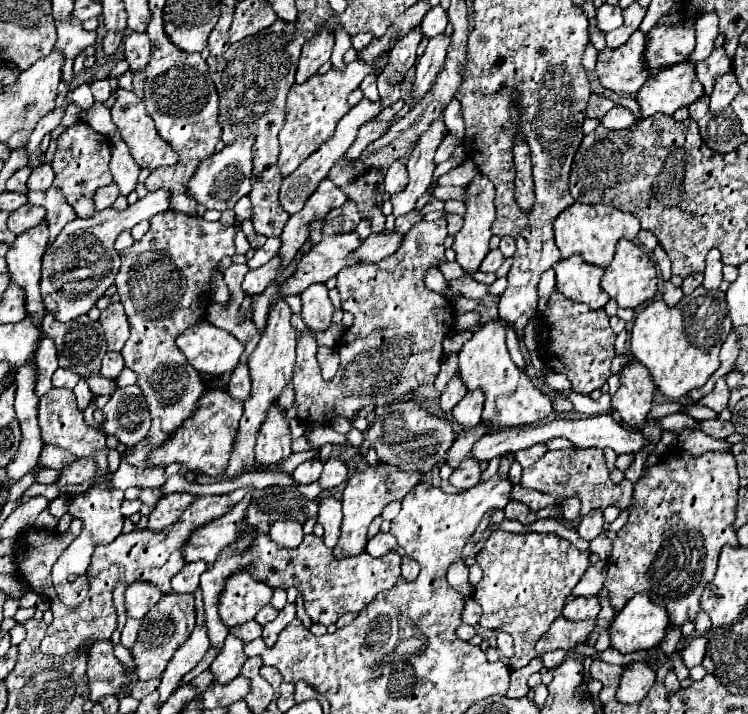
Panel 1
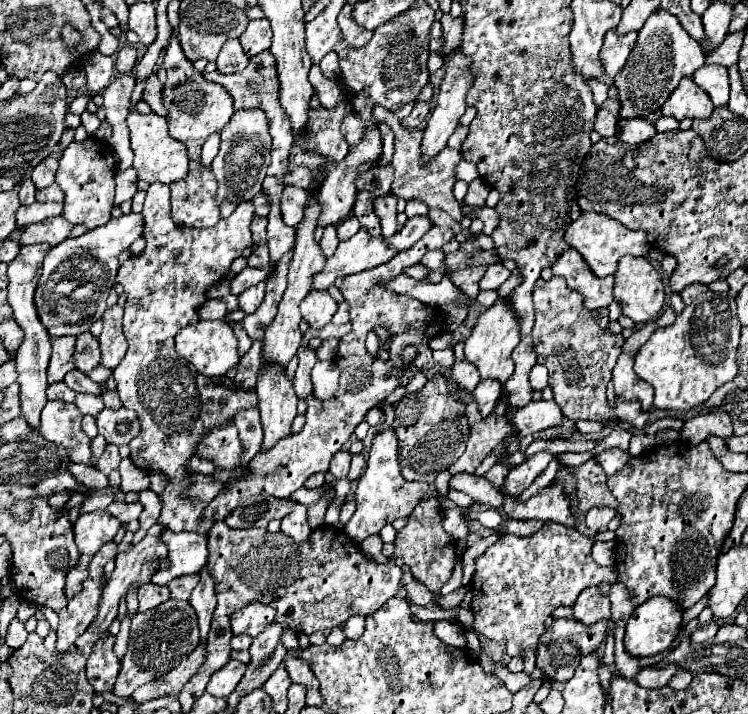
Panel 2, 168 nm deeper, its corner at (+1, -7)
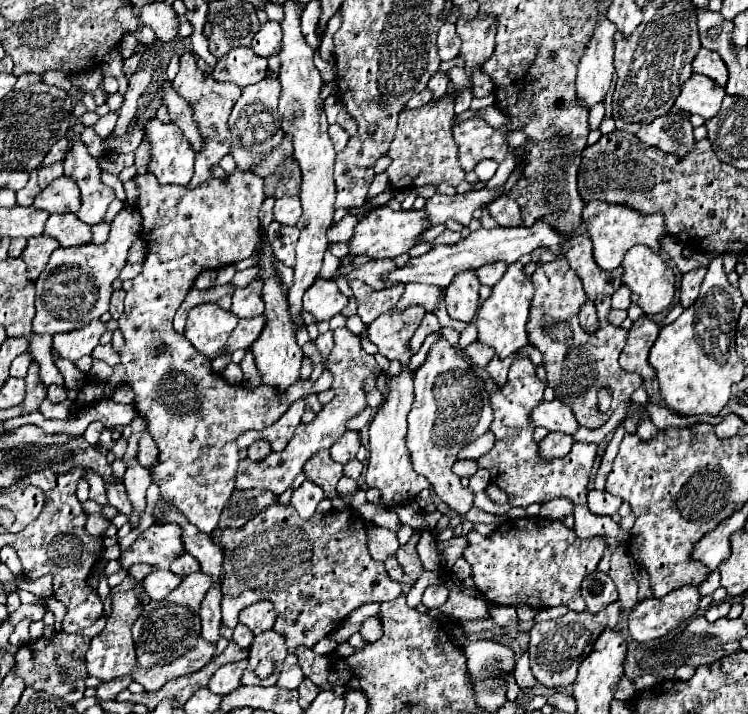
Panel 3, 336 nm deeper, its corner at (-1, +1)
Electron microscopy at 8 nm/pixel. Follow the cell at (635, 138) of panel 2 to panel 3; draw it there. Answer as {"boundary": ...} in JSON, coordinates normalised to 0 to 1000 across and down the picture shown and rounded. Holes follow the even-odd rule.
{"boundary":[[[900,153],[897,161],[884,161],[873,172],[857,178],[852,186],[854,197],[878,206],[884,211],[897,211],[900,217],[918,217],[929,200],[926,175],[916,155]]]}

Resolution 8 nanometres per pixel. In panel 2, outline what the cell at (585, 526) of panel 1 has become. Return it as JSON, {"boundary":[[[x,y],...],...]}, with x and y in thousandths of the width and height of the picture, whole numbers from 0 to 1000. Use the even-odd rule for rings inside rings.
{"boundary":[[[790,710],[782,721],[782,732],[790,744],[801,744],[803,738],[809,738],[820,724],[822,724],[822,713],[817,710]]]}

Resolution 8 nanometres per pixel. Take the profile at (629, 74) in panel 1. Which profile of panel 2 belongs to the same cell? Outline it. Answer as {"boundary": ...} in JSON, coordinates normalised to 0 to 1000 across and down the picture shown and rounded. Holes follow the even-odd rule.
{"boundary":[[[825,41],[811,43],[803,71],[803,83],[806,83],[806,94],[811,94],[811,105],[822,108],[830,99],[833,88],[838,85],[838,77],[849,66],[849,55],[852,55],[852,43],[836,49],[828,49]]]}

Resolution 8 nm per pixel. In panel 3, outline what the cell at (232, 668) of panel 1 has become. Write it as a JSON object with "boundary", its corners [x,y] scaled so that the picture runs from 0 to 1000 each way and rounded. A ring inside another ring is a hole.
{"boundary":[[[330,923],[298,931],[279,951],[279,965],[293,973],[306,973],[306,968],[314,968],[322,959],[322,945],[325,945],[328,934],[330,934]]]}

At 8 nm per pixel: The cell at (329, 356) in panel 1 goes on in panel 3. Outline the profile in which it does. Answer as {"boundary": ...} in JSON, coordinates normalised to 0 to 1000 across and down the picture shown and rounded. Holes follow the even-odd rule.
{"boundary":[[[314,237],[303,245],[301,256],[285,248],[255,268],[239,259],[215,259],[210,256],[210,248],[205,242],[183,245],[180,254],[186,256],[183,293],[191,304],[191,329],[199,340],[199,357],[191,368],[189,382],[178,391],[178,402],[170,408],[167,436],[159,447],[159,461],[167,472],[162,511],[170,520],[170,539],[180,550],[178,570],[194,592],[194,604],[213,626],[213,648],[202,660],[202,668],[213,679],[218,702],[223,707],[237,710],[237,716],[247,721],[250,730],[258,732],[266,744],[282,749],[314,679],[314,660],[320,648],[320,629],[314,623],[314,612],[333,601],[354,601],[365,595],[397,559],[443,545],[445,522],[432,520],[421,536],[400,532],[378,553],[370,553],[370,548],[365,548],[365,542],[358,539],[349,539],[333,548],[322,538],[306,538],[295,531],[295,525],[287,525],[282,508],[269,494],[263,494],[263,489],[245,469],[231,461],[237,427],[245,424],[245,416],[253,410],[258,394],[271,377],[295,377],[306,368],[320,368],[336,360],[336,354],[341,352],[349,335],[349,315],[344,298],[354,279],[349,248]]]}

